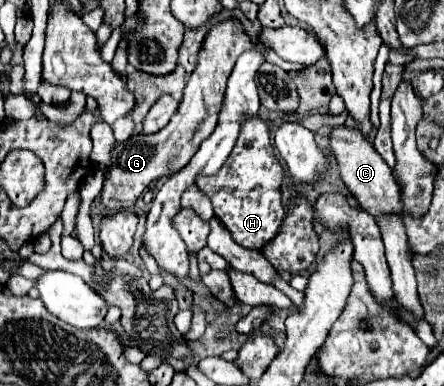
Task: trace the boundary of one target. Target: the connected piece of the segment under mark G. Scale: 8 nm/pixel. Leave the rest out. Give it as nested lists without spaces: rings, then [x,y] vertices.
[[[224,20],[212,26],[200,50],[196,70],[184,88],[184,98],[172,120],[156,134],[132,136],[124,144],[116,144],[116,148],[112,150],[112,166],[102,188],[102,204],[106,210],[124,210],[128,206],[134,206],[136,198],[152,180],[168,176],[172,170],[180,170],[180,166],[186,166],[202,140],[206,140],[214,132],[218,114],[222,110],[226,78],[230,76],[238,54],[242,54],[246,46],[250,46],[250,38],[244,34],[238,20]]]

